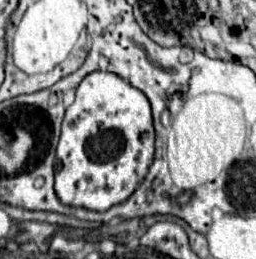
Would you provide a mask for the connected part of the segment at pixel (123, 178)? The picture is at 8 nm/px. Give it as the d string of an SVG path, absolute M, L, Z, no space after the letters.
M93 71L83 77L77 85L75 101L67 107L61 125L61 137L57 145L57 169L55 169L55 191L57 197L71 207L83 207L89 211L107 211L131 197L137 185L145 179L153 161L155 131L151 119L151 105L145 93L135 89L123 77L111 71Z

